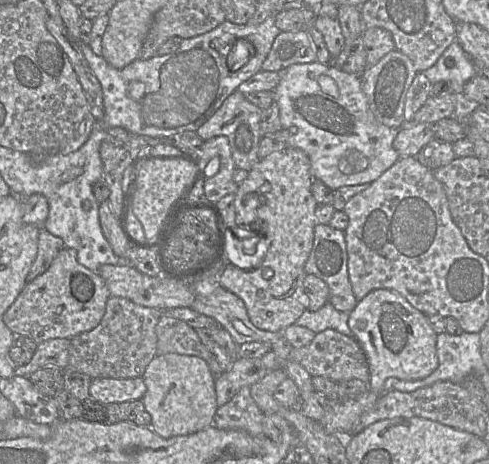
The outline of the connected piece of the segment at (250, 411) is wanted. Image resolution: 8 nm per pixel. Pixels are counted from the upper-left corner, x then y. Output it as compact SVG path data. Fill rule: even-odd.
M244 386L228 403L217 409L213 425L221 430L241 430L259 436L264 435L263 419L264 413L251 397L250 386Z

